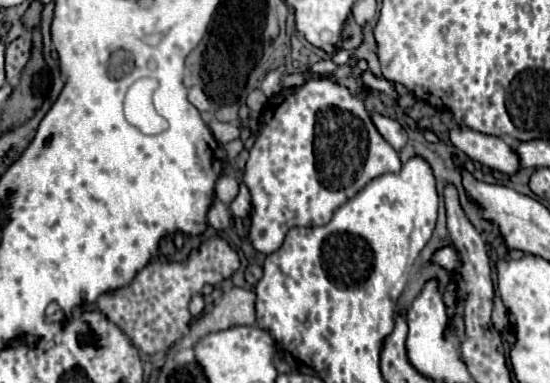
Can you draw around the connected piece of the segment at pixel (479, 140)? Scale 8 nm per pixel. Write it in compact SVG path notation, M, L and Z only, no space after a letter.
M453 127L449 129L449 141L473 161L497 169L501 173L515 173L519 169L519 161L515 159L515 151L501 139L493 135L479 133L469 127Z

